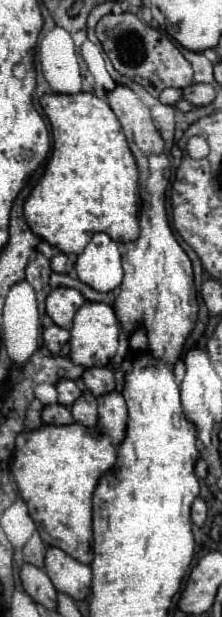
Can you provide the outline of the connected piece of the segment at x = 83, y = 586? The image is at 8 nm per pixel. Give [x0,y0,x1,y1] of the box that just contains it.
[45,548,91,600]

